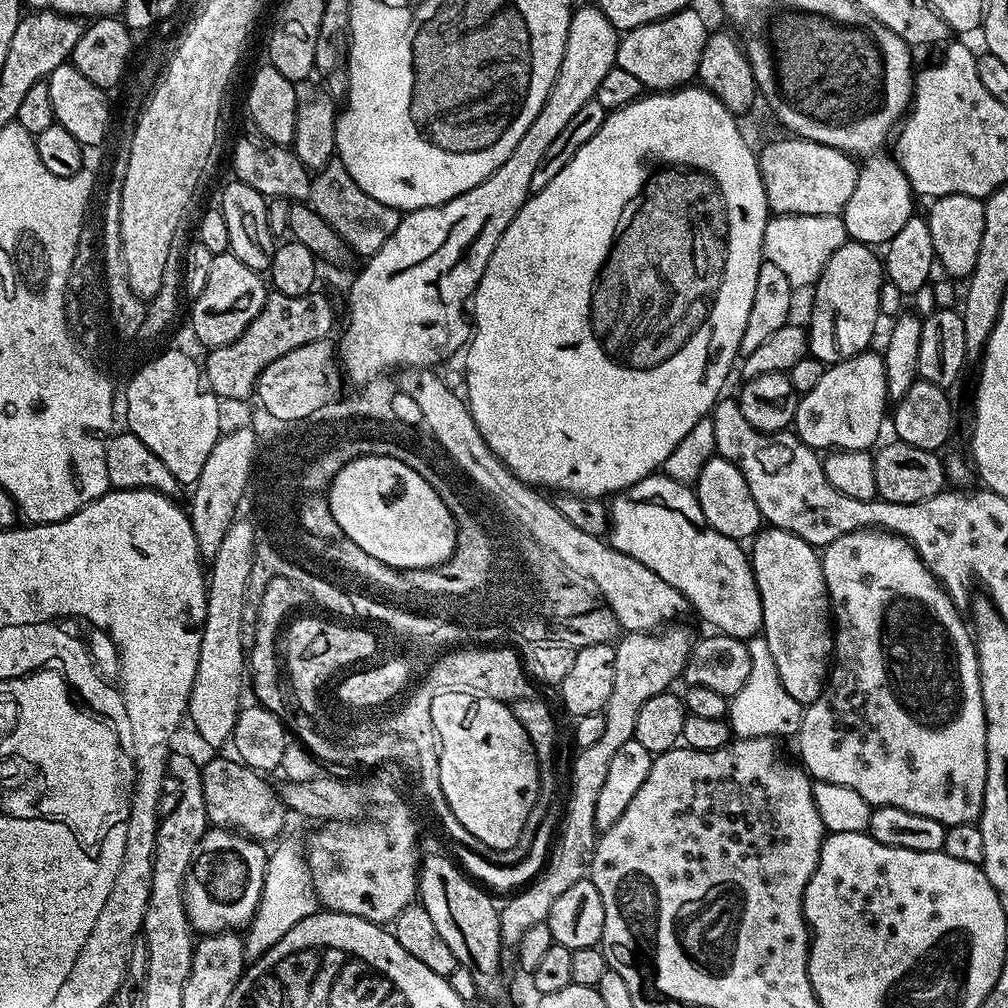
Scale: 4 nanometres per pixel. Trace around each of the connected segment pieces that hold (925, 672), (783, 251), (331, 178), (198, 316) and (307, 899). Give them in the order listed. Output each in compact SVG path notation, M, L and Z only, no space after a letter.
M865 530L840 536L834 542L823 545L821 568L824 571L831 615L834 617L834 659L824 691L816 701L805 707L798 733L799 763L813 781L838 782L838 786L850 786L850 790L858 790L858 794L862 794L868 804L877 808L898 806L902 810L910 810L910 814L934 818L945 826L977 823L984 809L986 790L986 714L982 706L974 636L965 617L964 620L960 617L961 609L948 597L943 586L936 581L935 574L923 564L912 545L895 532Z
M773 215L769 219L764 231L763 259L774 262L774 266L790 278L793 289L800 290L807 286L815 285L820 279L826 262L830 262L830 254L840 251L841 246L848 240L848 231L844 229L844 221L840 216L778 216Z
M334 158L311 177L307 203L344 239L349 249L355 255L357 252L361 258L373 256L382 242L386 242L386 238L390 238L390 234L394 234L400 225L401 213L378 202L378 198L370 198L370 194L366 194L366 190L362 190L362 186L350 178L346 166L338 158Z
M231 250L213 256L210 262L210 274L206 278L206 287L202 290L202 294L198 294L191 301L192 332L196 335L197 342L205 344L205 349L211 350L224 347L239 339L241 334L247 330L247 327L254 322L256 315L263 310L264 301L269 293L265 277L259 272L250 270L250 266L246 266L246 262L238 259Z
M288 840L285 844L277 843L276 849L271 849L268 857L268 865L266 866L266 874L264 875L264 885L262 886L262 898L258 902L258 910L256 916L251 922L250 927L243 933L244 938L244 955L249 961L256 960L262 954L266 954L266 950L273 948L282 938L286 938L286 934L294 926L298 926L298 922L302 922L302 918L312 916L318 910L318 901L316 898L316 887L312 884L312 875L308 869L305 849L296 840Z

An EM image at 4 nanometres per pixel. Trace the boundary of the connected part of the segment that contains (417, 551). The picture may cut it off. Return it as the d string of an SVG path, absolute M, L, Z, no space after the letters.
M358 456L350 462L346 462L333 478L330 485L326 489L326 499L334 522L338 522L343 539L349 540L355 546L361 547L366 554L370 554L371 558L378 559L379 562L385 564L386 567L397 568L399 570L415 570L420 568L436 568L440 564L444 564L450 559L456 544L456 520L450 514L450 510L446 510L446 502L442 502L442 498L438 498L438 494L434 490L432 482L422 478L418 471L412 469L410 465L400 462L398 458L386 456Z

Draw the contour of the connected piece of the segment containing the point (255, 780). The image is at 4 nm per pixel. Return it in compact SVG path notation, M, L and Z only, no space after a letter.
M239 759L212 760L202 768L202 794L206 798L209 825L226 828L261 842L275 841L284 828L286 809L279 791L267 784L265 777L248 768Z

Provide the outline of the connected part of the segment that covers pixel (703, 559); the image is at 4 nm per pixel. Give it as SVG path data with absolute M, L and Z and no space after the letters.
M653 474L615 493L610 500L610 527L606 536L612 547L654 570L662 582L670 582L688 600L691 611L696 611L712 627L709 629L745 642L761 635L762 598L749 553L740 549L741 541L718 534L706 522L706 514L702 514L695 491L689 485Z

